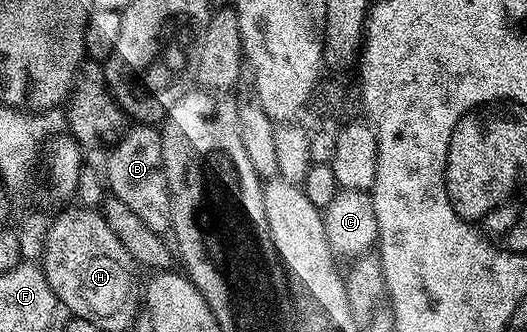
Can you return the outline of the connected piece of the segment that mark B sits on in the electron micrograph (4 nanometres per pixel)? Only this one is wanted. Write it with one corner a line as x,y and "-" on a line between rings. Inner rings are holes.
154,125
131,126
122,138
109,148
107,155
110,155
106,159
106,183
110,186
108,188
109,194
124,201
124,205
128,205
128,209
132,209
132,213
136,213
136,217
140,217
140,221
144,221
144,225
148,225
148,229
159,233
169,232
172,227
170,191
166,188
166,171
162,167
162,136
159,128

